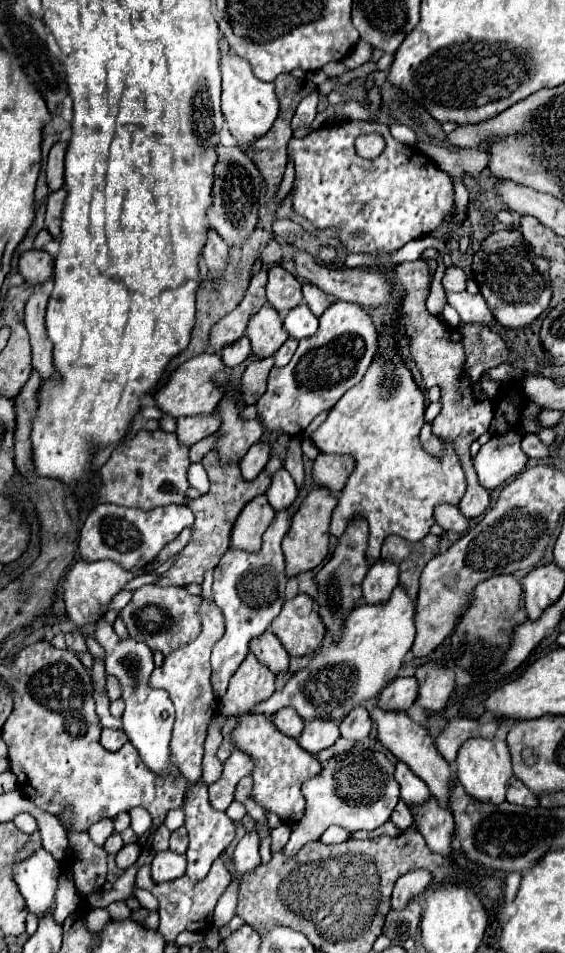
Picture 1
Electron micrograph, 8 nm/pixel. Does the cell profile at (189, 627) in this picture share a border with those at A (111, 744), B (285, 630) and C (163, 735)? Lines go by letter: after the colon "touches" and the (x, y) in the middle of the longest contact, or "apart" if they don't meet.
A: apart
B: apart
C: touches (141, 641)

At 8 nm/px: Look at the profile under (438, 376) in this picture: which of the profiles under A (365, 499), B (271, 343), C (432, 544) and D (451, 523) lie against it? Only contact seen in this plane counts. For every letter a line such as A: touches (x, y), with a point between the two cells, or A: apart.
A: touches (462, 468)
B: apart
C: apart
D: touches (463, 513)

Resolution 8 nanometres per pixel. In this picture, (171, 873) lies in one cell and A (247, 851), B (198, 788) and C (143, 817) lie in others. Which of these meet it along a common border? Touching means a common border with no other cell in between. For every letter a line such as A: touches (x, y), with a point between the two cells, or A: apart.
A: apart
B: touches (185, 864)
C: apart

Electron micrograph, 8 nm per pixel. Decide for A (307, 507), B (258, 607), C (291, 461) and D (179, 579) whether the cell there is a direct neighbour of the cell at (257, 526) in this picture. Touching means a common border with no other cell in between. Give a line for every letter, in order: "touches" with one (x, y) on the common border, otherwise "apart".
A: apart
B: touches (261, 539)
C: apart
D: touches (238, 515)

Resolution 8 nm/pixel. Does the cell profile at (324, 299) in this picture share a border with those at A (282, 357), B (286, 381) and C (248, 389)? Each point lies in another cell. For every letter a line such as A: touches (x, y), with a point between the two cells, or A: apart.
A: apart
B: touches (327, 307)
C: apart

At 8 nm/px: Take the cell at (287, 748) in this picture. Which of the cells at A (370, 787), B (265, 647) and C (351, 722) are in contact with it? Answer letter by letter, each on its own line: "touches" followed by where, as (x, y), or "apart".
A: touches (304, 796)
B: apart
C: apart

